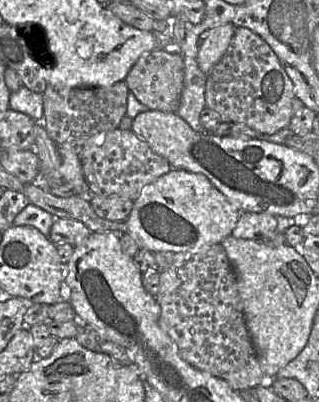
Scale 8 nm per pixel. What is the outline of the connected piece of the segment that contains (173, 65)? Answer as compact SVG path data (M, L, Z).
M164 48L143 54L125 78L129 90L136 99L150 110L176 113L184 85L185 63L181 53Z

